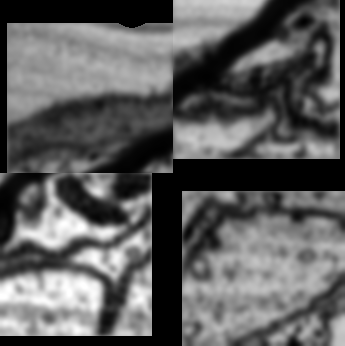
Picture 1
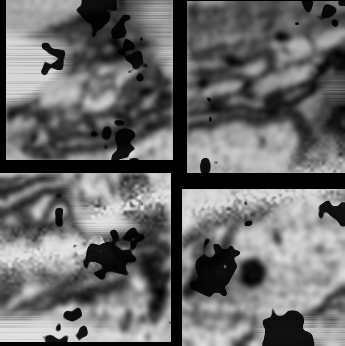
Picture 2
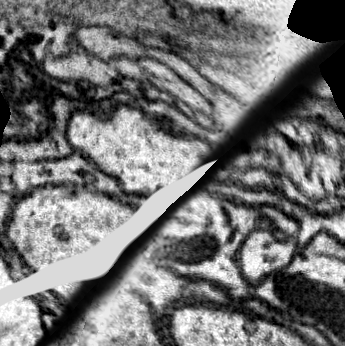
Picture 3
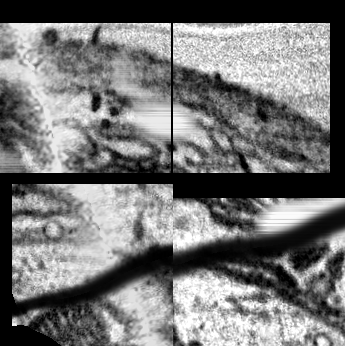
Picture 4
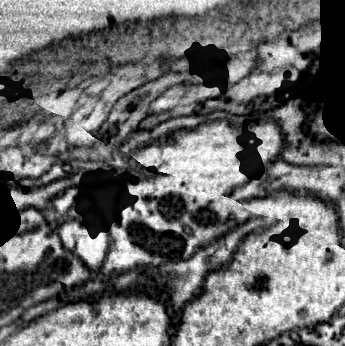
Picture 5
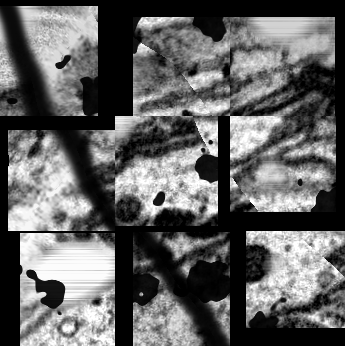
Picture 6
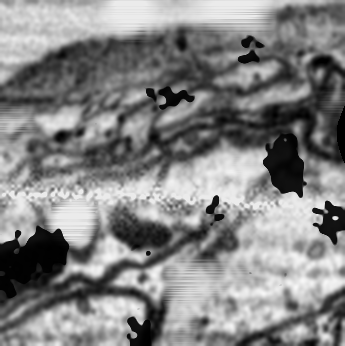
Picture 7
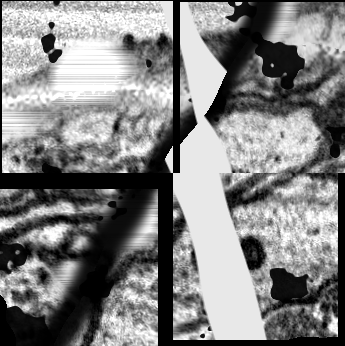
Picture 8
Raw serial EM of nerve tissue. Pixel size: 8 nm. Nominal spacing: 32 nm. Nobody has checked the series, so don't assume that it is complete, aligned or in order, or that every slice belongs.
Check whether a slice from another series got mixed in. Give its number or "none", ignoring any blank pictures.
none

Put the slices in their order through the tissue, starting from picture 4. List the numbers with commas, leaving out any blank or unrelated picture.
4, 6, 8, 2, 5, 3, 7, 1

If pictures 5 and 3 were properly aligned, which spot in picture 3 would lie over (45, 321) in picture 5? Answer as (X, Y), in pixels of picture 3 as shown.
(304, 344)

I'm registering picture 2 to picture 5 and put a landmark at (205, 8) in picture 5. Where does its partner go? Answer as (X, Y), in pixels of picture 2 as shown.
(224, 5)

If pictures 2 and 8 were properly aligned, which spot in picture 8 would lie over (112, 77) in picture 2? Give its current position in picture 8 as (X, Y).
(145, 122)

